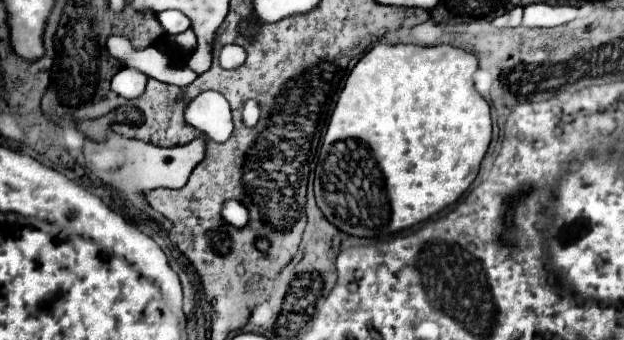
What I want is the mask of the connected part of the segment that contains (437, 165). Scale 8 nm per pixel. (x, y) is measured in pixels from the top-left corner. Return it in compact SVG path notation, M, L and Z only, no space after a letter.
M379 43L375 45L369 53L361 57L361 61L353 67L349 73L345 87L339 95L339 101L331 113L327 133L321 145L319 153L319 163L315 169L315 199L319 209L325 213L325 217L341 231L357 237L377 237L377 235L391 235L401 229L407 229L415 223L421 223L429 219L431 215L439 213L447 205L455 203L473 183L477 177L481 159L489 147L491 141L491 115L489 115L489 103L477 93L473 75L479 69L479 59L477 55L453 47L453 45L435 45L435 47L421 47L421 45L407 45L407 43Z

